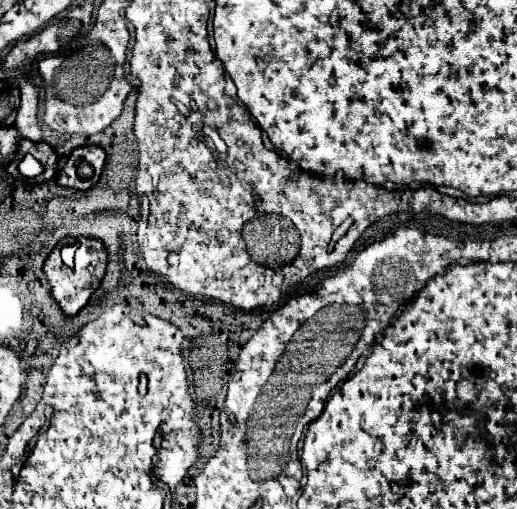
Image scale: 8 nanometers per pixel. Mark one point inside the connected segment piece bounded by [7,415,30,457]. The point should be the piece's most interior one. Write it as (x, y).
(18, 442)

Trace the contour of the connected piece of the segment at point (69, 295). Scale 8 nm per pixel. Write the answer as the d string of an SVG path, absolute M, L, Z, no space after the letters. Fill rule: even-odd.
M78 238L78 242L80 242L80 248L78 248L76 258L74 258L74 270L70 270L62 262L60 246L56 246L52 250L52 254L44 262L44 274L46 274L46 280L50 284L50 294L58 302L58 306L60 306L60 310L62 310L62 314L66 318L76 316L86 306L86 302L90 300L92 292L100 286L104 270L106 270L106 250L104 250L104 244L100 240L94 240L94 238Z

